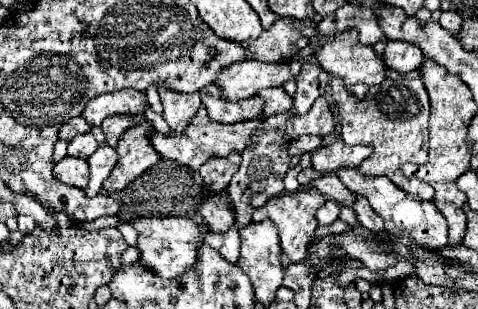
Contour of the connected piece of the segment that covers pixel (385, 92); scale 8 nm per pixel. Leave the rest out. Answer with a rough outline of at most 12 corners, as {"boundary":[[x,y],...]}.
{"boundary":[[332,77],[342,141],[370,143],[360,171],[432,201],[402,163],[428,161],[420,79],[386,79],[366,99]]}

